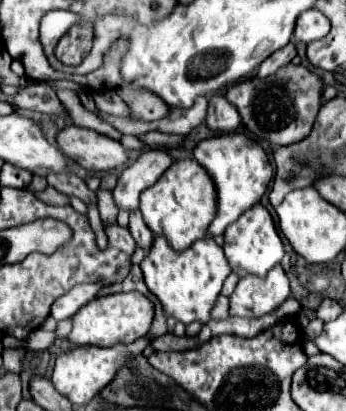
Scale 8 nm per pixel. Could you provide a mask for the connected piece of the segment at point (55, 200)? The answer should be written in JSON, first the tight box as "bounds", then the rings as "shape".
{"bounds":[37,185,69,207],"shape":[[[49,185],[45,191],[37,193],[37,197],[39,197],[43,203],[49,203],[49,205],[61,205],[61,207],[69,205],[69,197],[67,197],[65,193],[57,191],[57,189],[51,187],[51,185]]]}

